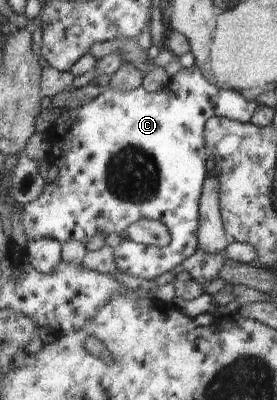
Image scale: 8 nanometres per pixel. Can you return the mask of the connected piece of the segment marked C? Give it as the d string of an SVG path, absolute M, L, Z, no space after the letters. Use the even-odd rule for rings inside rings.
M194 64L190 68L182 67L180 74L169 78L162 90L158 90L158 92L146 92L141 86L135 90L120 92L120 89L113 89L107 86L105 91L90 103L75 109L67 109L55 122L50 131L51 151L47 160L49 164L56 164L56 166L59 167L58 180L52 182L52 184L46 184L46 192L42 194L42 198L21 205L24 212L24 228L26 228L26 232L28 232L29 240L38 240L46 236L46 238L56 238L63 244L70 242L70 240L80 240L80 242L84 242L84 244L90 244L90 242L96 238L96 234L102 234L104 238L110 236L110 234L118 234L118 236L121 236L122 241L120 245L114 247L113 256L115 257L116 266L118 266L120 272L130 274L130 276L154 280L154 278L158 278L158 276L161 276L164 272L172 270L172 268L178 266L178 264L182 264L186 258L192 256L199 246L199 199L200 194L203 194L202 184L205 183L204 180L207 180L206 158L204 158L204 150L206 150L206 148L204 148L204 142L202 142L202 128L204 128L204 122L207 122L207 120L210 120L212 117L228 117L242 124L250 124L250 120L254 118L256 111L259 110L259 106L259 104L256 104L256 101L247 101L239 91L223 89L217 86L214 81L209 81L203 75L200 68ZM140 218L162 222L170 231L170 244L167 247L160 248L146 246L128 239L126 237L128 226L136 222L136 220L140 220Z

